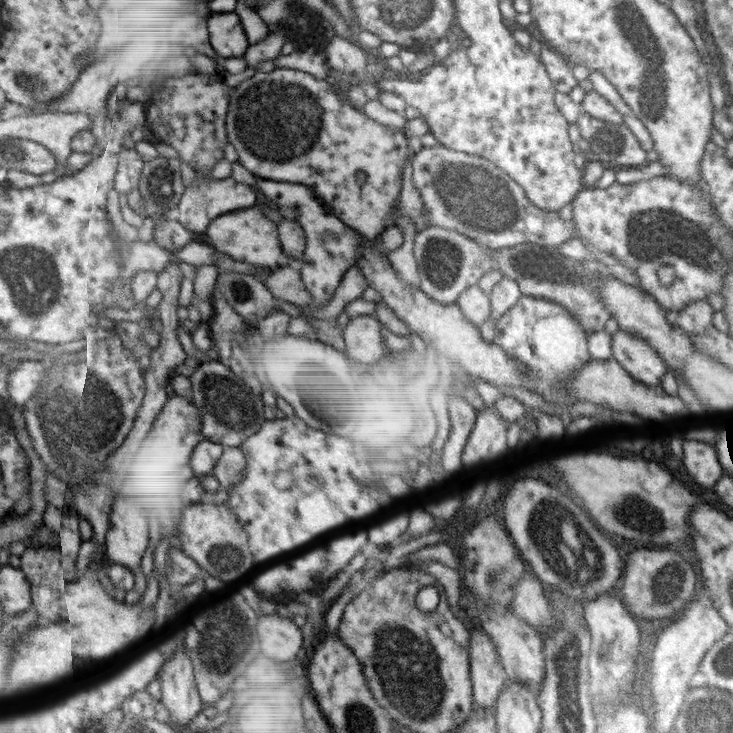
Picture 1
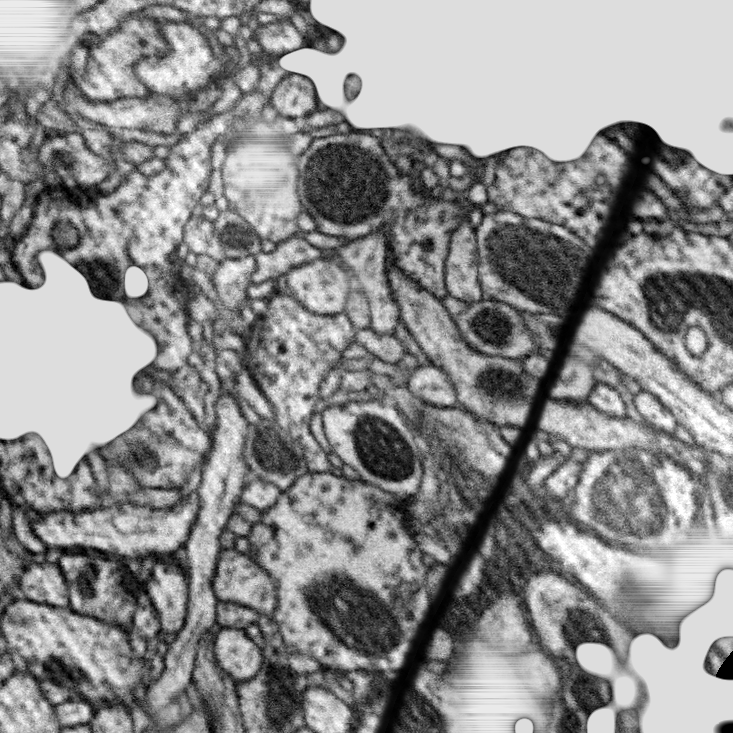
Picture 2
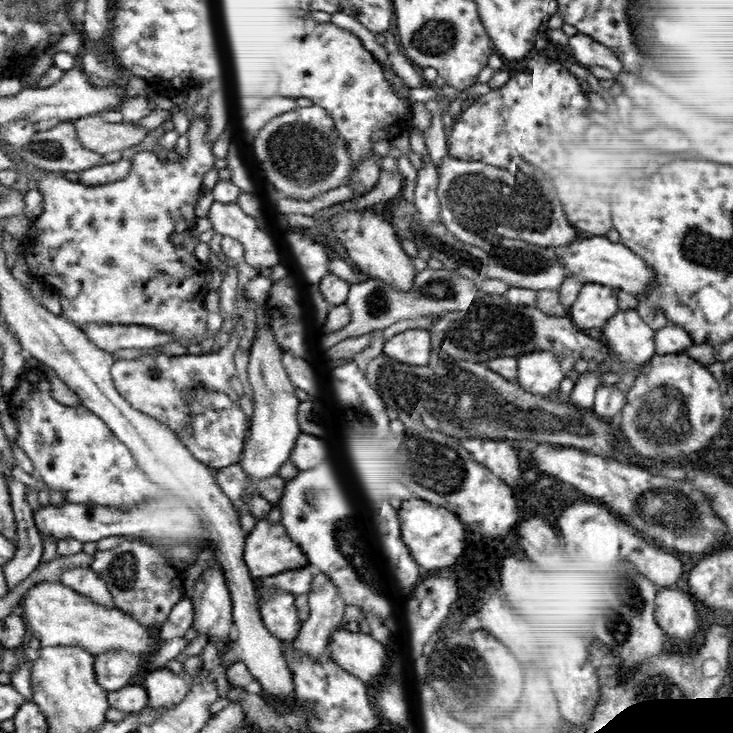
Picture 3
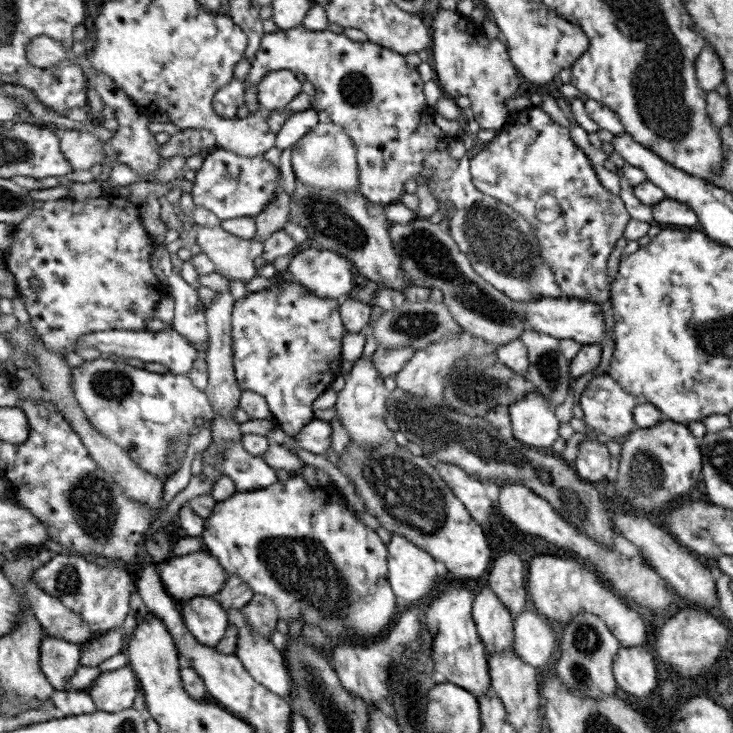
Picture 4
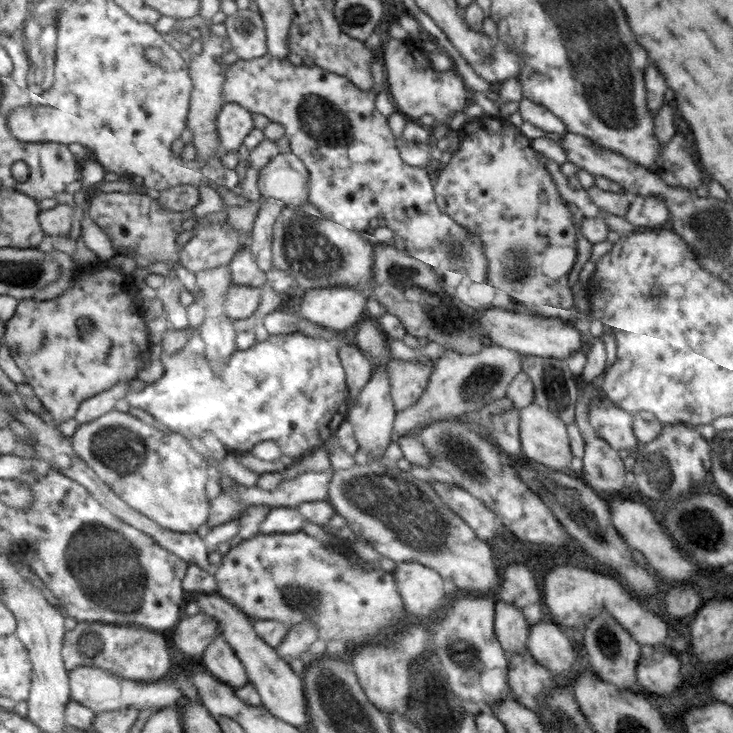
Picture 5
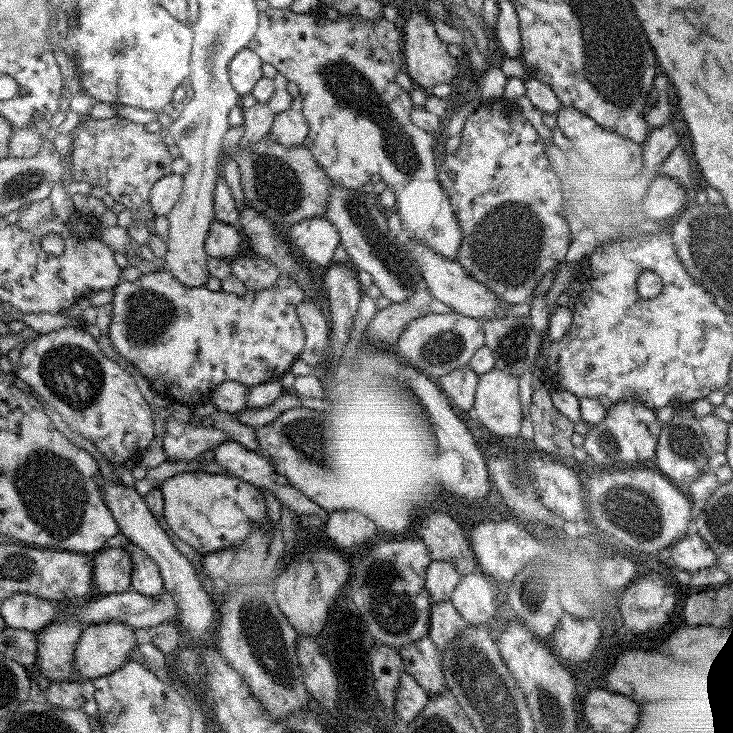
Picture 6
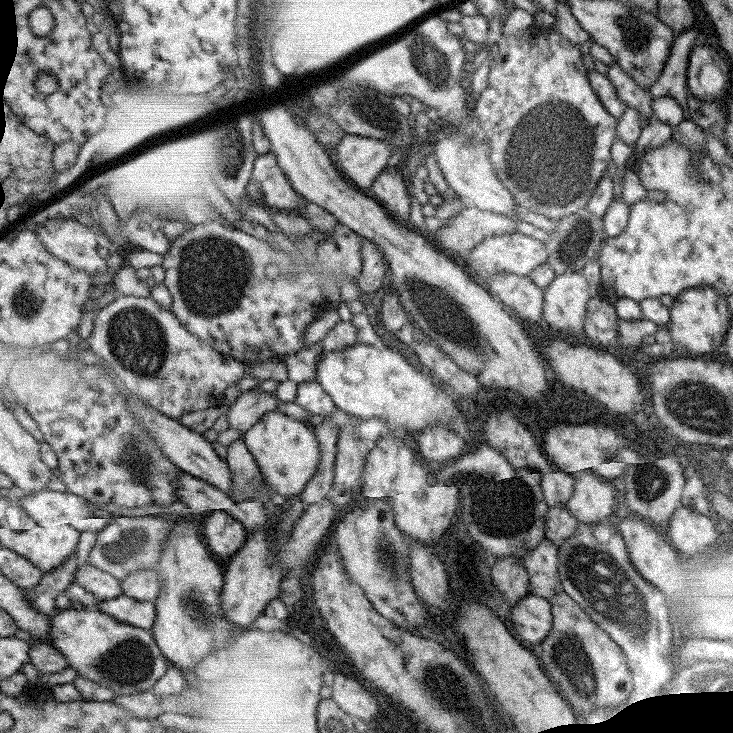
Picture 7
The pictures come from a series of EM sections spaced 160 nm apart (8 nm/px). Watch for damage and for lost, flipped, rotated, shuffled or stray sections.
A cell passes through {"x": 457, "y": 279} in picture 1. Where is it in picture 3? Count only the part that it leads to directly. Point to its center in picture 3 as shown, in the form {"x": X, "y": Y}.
{"x": 375, "y": 306}

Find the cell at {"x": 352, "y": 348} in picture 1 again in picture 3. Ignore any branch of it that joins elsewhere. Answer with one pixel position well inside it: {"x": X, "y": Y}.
{"x": 410, "y": 346}

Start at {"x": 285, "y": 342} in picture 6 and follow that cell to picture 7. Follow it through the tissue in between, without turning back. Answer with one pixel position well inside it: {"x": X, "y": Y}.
{"x": 245, "y": 300}

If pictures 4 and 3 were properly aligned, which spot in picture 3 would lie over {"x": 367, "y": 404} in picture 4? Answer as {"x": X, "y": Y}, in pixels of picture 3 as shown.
{"x": 351, "y": 383}

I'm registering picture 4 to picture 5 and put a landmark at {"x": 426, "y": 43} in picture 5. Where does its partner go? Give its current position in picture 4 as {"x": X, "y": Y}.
{"x": 476, "y": 22}

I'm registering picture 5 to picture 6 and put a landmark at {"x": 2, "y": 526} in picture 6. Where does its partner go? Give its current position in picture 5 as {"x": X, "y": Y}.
{"x": 65, "y": 609}

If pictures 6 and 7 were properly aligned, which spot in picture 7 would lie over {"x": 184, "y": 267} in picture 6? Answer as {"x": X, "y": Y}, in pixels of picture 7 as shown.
{"x": 233, "y": 214}

